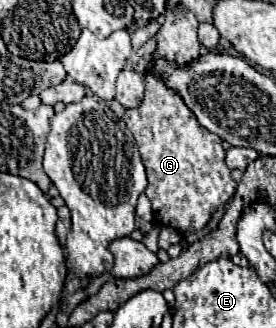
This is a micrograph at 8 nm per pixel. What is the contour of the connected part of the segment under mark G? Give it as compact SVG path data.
M146 72L144 74L144 84L146 84L146 94L144 100L138 108L128 108L124 110L124 124L136 138L142 164L148 174L148 188L146 196L152 202L152 212L154 220L164 226L164 228L174 228L180 234L196 234L200 232L212 218L212 214L222 208L236 192L236 182L230 176L230 168L224 162L224 148L222 148L222 138L206 128L202 128L192 114L192 110L182 102L176 90L168 88L166 82L156 76Z

